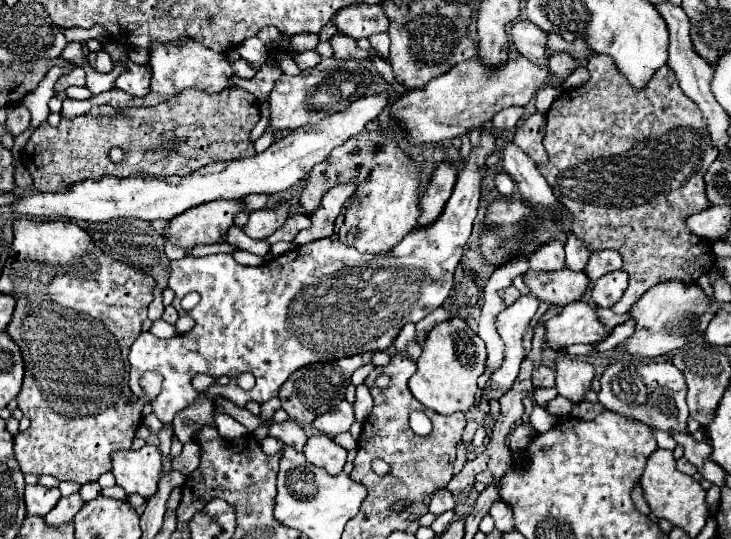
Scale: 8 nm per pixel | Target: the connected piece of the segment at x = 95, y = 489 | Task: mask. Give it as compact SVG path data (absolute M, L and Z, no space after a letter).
M88 482L88 484L84 484L84 486L80 488L78 494L82 496L84 502L88 502L88 500L94 500L96 496L100 496L100 492L102 492L102 488L100 488L98 482Z

